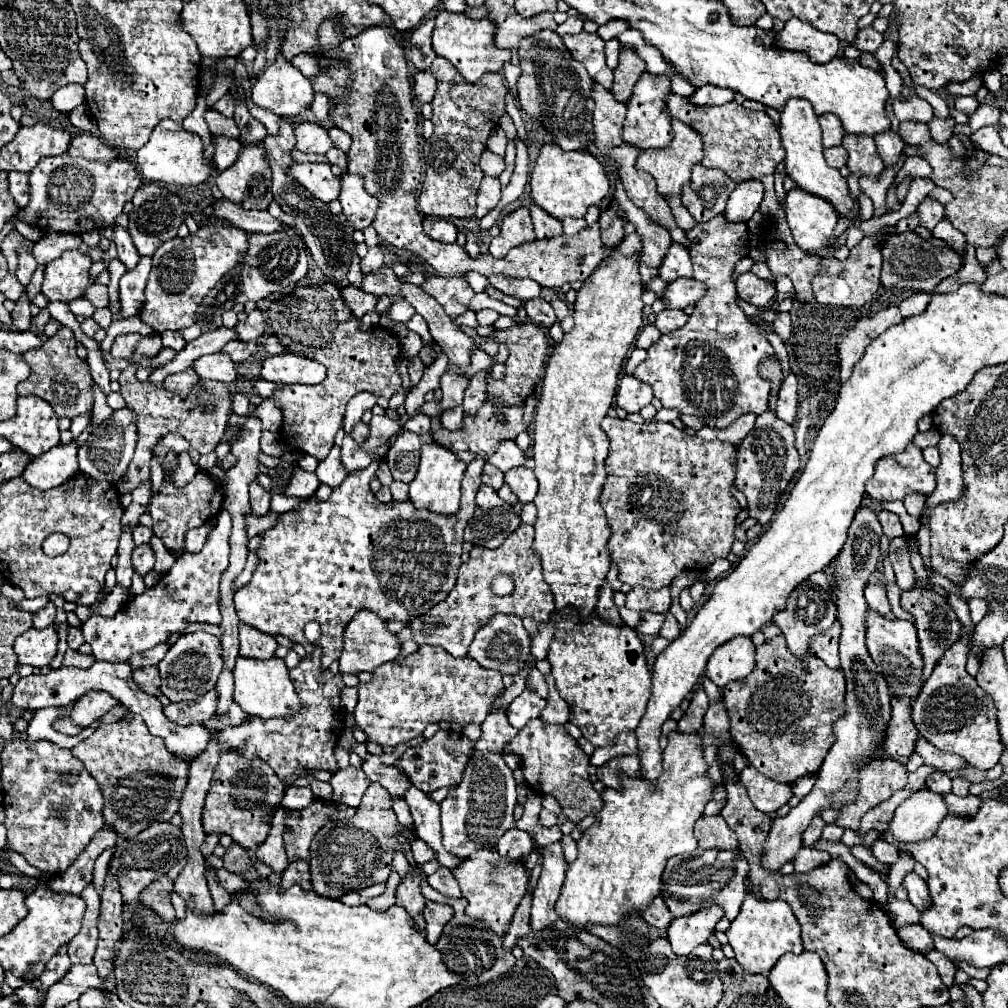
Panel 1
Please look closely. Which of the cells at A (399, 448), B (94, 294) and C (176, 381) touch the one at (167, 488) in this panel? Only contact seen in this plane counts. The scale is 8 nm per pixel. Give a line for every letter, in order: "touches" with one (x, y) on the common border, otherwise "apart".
A: apart
B: apart
C: apart

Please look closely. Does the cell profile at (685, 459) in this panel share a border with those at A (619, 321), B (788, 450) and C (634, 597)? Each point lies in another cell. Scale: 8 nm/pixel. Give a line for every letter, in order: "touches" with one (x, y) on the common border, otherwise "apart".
A: touches (603, 485)
B: touches (736, 465)
C: touches (650, 588)

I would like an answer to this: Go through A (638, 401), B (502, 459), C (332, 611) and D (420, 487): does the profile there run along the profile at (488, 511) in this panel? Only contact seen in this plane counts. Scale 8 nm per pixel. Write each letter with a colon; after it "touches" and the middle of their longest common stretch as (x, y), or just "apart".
A: apart
B: apart
C: touches (473, 513)
D: apart

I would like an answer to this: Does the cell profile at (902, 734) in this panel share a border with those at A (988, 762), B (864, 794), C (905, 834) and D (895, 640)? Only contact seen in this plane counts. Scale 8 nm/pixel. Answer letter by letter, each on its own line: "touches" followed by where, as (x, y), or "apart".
A: touches (912, 719)
B: touches (889, 757)
C: apart
D: touches (903, 696)

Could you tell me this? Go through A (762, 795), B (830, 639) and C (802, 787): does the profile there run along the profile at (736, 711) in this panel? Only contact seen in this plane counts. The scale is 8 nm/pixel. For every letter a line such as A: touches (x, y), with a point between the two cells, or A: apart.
A: touches (766, 775)
B: touches (822, 660)
C: touches (803, 776)

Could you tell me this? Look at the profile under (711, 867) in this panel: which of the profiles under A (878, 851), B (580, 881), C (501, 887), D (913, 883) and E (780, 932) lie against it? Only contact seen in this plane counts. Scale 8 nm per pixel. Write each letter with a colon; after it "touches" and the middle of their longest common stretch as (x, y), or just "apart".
A: apart
B: touches (681, 853)
C: apart
D: apart
E: touches (740, 906)

